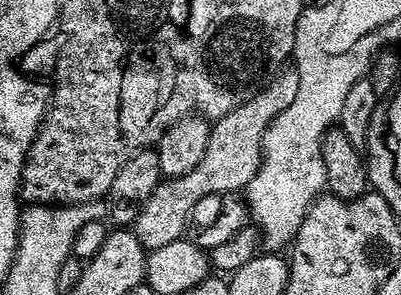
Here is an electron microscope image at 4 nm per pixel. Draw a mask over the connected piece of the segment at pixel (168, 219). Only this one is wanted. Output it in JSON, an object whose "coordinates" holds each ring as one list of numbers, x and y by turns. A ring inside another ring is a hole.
{"coordinates":[[292,65,283,66,265,86,255,91,247,103,232,109,232,113,220,117,211,126,208,149,204,149,204,157,200,157,200,163,194,169,175,179,163,178,132,224,134,236,147,252,160,249,160,245,168,245,187,234,186,227,196,201,209,195,222,197,227,193,238,193,250,184,262,163,264,133,272,120,292,105,298,88,298,71]]}

